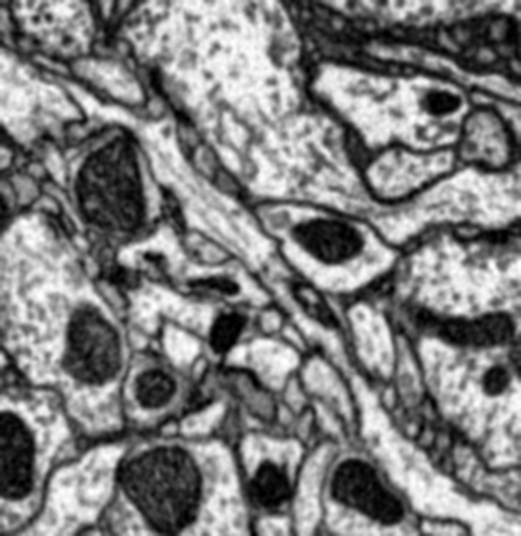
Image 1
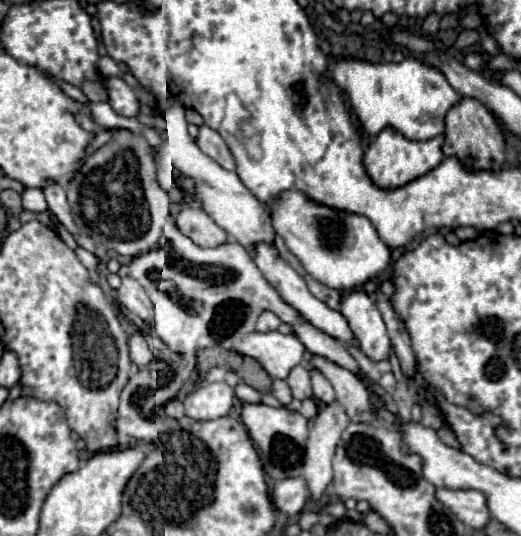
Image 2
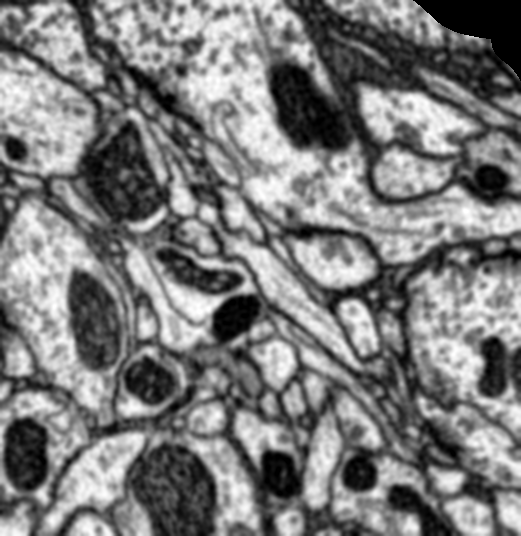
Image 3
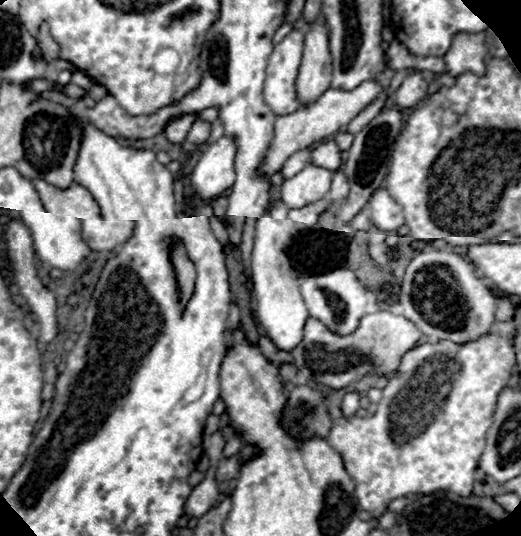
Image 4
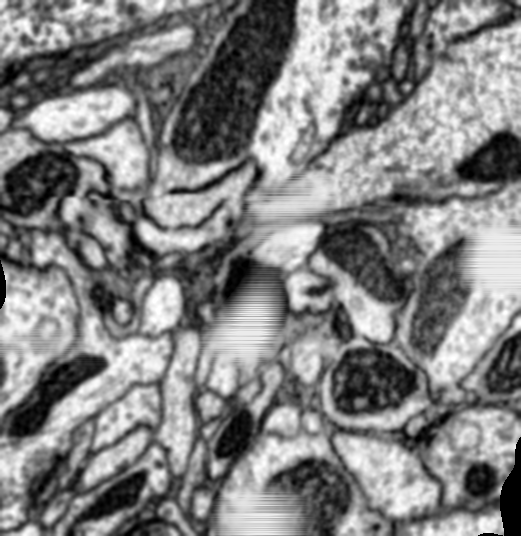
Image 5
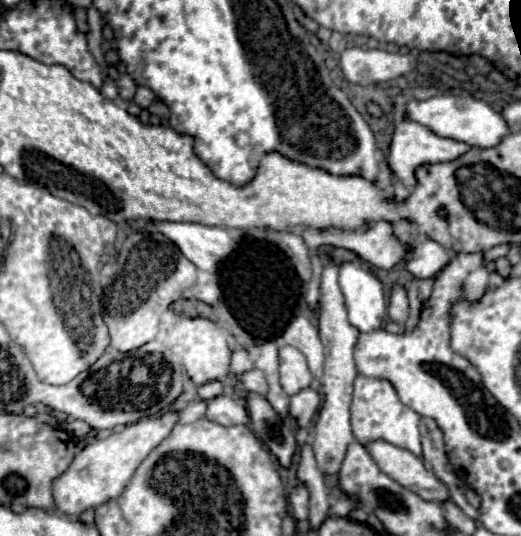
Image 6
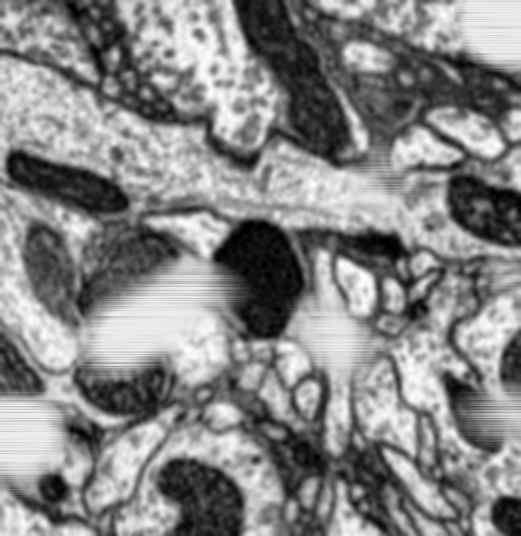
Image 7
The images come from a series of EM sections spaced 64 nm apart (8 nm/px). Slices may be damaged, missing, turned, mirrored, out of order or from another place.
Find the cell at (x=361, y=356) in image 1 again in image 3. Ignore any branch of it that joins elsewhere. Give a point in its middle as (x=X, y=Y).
(x=352, y=311)

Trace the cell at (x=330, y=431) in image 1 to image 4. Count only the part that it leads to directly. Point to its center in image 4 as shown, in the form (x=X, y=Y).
(x=295, y=162)

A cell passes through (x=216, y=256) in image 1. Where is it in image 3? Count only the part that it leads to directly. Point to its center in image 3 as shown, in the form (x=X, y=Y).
(x=193, y=232)

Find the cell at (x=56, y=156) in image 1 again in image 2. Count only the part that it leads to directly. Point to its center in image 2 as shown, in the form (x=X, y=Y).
(x=56, y=197)

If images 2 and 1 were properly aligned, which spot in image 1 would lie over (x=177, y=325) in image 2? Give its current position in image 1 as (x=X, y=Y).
(x=180, y=336)

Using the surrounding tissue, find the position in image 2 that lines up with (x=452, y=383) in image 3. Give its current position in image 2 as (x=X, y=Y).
(x=456, y=369)

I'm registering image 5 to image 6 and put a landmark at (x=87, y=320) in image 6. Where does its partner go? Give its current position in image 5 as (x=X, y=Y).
(x=428, y=311)

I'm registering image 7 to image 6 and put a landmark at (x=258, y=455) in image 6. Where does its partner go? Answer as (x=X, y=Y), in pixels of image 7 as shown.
(x=252, y=452)

